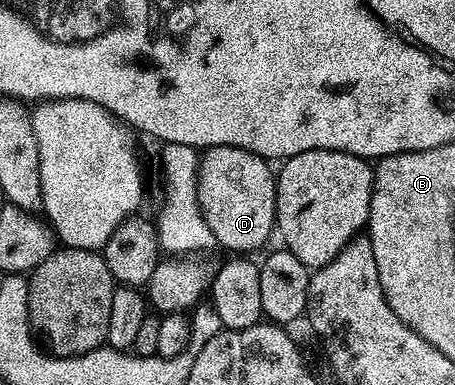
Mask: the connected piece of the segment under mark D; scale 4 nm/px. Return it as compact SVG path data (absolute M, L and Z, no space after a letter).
M211 146L201 155L200 163L198 165L198 199L200 200L200 206L202 208L202 215L204 220L208 224L208 228L212 232L215 243L219 247L223 246L226 250L234 250L235 255L246 256L251 252L249 250L258 250L266 241L269 240L270 234L275 233L276 223L274 221L274 213L276 212L276 174L272 169L270 171L271 163L265 158L261 158L258 154L248 152L244 148L232 148L231 146Z

